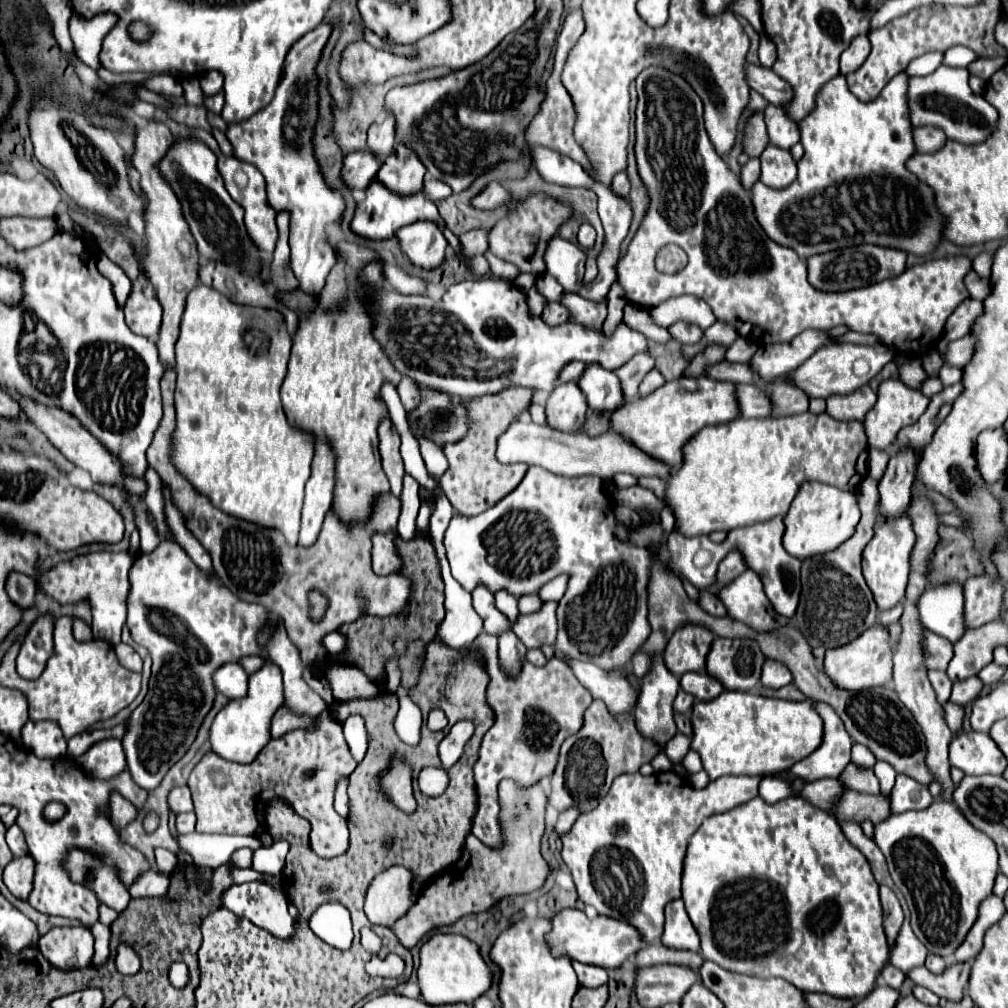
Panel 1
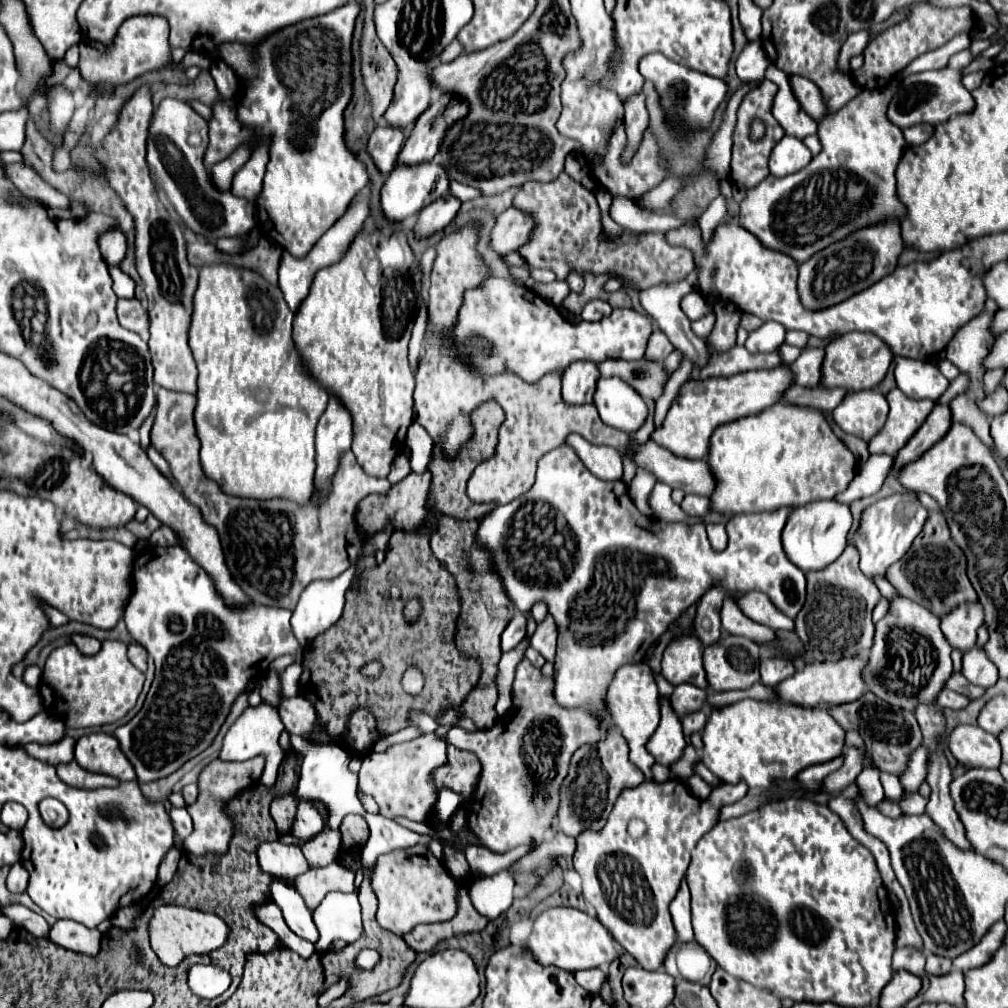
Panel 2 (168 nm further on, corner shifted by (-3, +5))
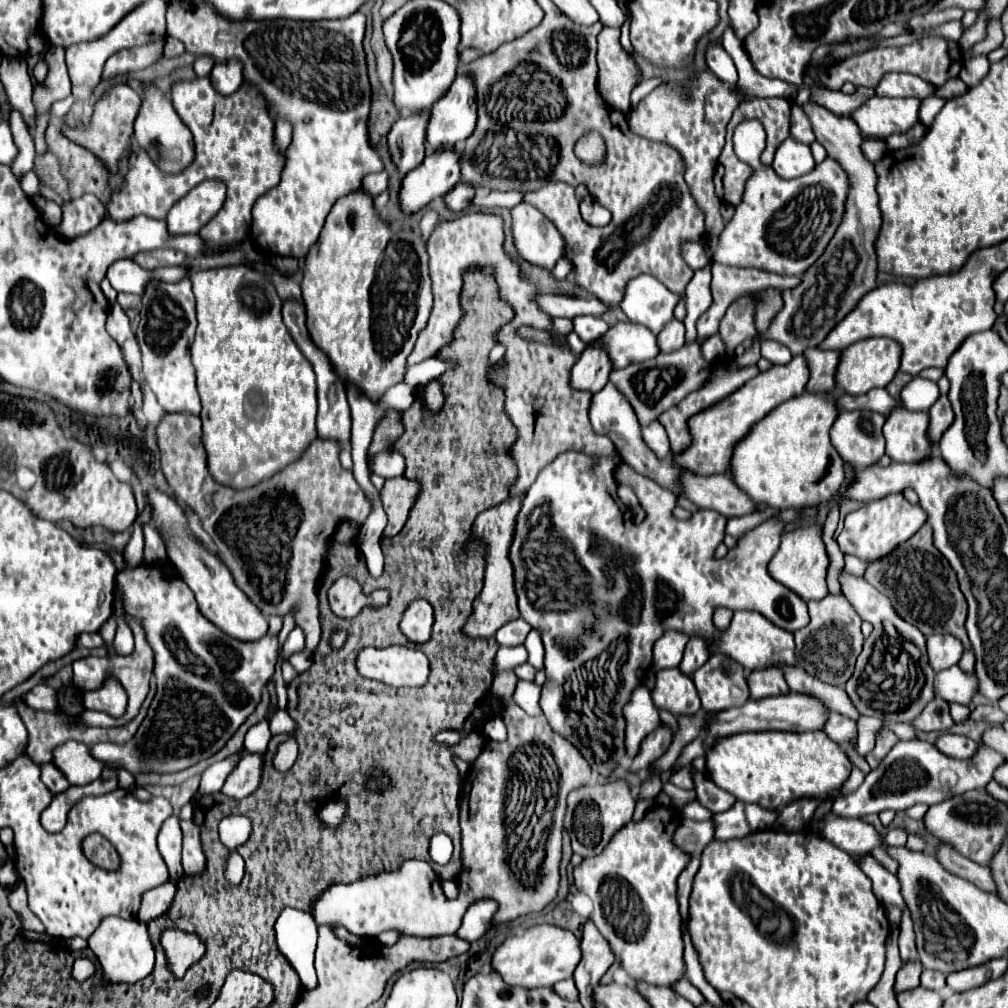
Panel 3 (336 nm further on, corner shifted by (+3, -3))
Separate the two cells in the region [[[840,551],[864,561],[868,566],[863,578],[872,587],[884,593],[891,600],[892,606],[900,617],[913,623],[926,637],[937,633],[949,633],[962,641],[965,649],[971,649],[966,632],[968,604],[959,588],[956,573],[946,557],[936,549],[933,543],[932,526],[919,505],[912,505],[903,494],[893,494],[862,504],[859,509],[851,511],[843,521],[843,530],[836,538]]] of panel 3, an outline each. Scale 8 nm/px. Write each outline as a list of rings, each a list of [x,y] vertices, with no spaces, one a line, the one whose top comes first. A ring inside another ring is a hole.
[[[893,494],[862,504],[851,511],[843,521],[843,530],[836,538],[844,555],[858,557],[866,564],[879,562],[879,559],[892,554],[896,547],[905,543],[927,522],[927,516],[919,505],[912,505],[903,494]]]
[[[928,522],[911,539],[896,547],[892,554],[867,565],[864,580],[888,596],[900,617],[915,624],[926,637],[949,633],[960,639],[965,649],[971,649],[965,626],[968,609],[966,598],[950,562],[934,545],[932,526]]]

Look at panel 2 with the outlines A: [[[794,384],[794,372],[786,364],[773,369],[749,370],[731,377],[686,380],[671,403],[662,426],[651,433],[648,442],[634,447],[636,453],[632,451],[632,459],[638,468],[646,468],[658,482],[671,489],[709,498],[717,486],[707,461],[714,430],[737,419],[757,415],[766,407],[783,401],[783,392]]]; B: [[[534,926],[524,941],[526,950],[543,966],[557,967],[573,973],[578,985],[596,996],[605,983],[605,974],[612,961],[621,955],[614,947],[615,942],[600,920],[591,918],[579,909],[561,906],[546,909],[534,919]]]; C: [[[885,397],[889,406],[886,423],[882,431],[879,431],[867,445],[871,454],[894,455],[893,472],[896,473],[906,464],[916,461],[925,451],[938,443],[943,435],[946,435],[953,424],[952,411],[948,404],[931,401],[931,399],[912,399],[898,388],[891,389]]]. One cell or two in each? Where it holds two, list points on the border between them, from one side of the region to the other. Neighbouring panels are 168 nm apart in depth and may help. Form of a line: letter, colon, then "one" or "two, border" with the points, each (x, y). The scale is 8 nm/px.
A: two, border (651, 437), (662, 447), (670, 450), (677, 456), (693, 459), (706, 458)
B: two, border (605, 971), (602, 968), (594, 967), (576, 970), (573, 973)
C: two, border (935, 402), (923, 422), (897, 451), (895, 456)

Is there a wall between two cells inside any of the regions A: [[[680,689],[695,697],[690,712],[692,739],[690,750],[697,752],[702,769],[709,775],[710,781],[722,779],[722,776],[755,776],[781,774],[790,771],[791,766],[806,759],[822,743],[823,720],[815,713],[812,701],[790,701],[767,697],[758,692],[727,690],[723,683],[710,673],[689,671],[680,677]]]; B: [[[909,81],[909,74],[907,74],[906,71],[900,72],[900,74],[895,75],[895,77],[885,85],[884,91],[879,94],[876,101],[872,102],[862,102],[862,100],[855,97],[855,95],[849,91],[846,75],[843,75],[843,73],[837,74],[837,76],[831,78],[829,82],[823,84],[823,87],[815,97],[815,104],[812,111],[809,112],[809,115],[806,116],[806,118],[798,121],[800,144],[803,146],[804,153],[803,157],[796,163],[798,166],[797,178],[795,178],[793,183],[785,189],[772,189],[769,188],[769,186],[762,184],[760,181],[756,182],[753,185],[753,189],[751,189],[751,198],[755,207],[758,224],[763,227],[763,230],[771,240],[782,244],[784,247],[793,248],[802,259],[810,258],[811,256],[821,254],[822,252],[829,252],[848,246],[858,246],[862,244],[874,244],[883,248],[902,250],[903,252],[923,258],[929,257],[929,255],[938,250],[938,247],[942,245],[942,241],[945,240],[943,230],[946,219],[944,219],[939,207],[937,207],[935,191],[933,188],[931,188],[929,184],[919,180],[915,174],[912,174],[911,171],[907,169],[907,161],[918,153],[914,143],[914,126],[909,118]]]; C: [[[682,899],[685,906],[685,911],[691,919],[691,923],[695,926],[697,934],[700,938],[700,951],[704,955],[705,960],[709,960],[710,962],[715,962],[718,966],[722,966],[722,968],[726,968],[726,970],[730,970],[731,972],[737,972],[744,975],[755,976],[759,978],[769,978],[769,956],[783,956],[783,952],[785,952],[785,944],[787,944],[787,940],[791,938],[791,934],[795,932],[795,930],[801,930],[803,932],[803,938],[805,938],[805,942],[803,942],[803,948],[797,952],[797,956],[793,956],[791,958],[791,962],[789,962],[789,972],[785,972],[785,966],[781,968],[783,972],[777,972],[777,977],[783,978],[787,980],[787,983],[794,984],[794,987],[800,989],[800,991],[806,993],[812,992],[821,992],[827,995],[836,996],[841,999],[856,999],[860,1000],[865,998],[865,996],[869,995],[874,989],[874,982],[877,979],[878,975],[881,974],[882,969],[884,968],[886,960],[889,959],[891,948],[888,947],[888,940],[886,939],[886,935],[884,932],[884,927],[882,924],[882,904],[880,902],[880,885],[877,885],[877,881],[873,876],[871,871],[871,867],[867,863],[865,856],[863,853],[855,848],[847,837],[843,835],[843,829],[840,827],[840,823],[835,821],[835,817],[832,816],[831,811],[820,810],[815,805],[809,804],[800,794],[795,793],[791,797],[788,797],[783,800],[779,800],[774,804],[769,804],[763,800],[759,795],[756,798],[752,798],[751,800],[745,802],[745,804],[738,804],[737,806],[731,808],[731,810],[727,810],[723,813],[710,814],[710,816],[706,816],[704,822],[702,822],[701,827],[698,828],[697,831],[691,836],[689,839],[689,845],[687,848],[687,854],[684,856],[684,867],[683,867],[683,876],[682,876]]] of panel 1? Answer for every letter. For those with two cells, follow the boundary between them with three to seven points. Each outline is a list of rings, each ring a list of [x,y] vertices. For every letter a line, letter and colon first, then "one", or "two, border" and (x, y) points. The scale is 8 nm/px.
A: two, border (726, 689), (723, 689), (708, 700), (696, 701)
B: one
C: one

